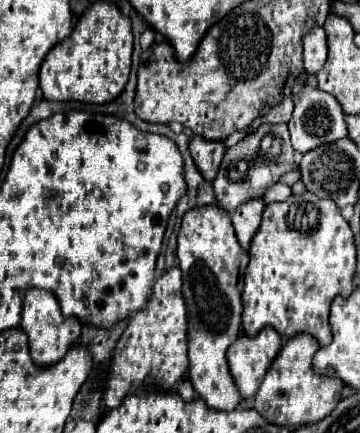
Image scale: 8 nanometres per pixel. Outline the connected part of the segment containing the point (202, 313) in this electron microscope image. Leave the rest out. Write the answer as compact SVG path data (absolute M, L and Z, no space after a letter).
M217 204L187 210L177 238L177 258L183 272L183 298L189 320L189 380L211 410L231 412L239 408L243 398L231 378L225 354L239 336L243 274L249 262L247 252L237 242L231 216Z

